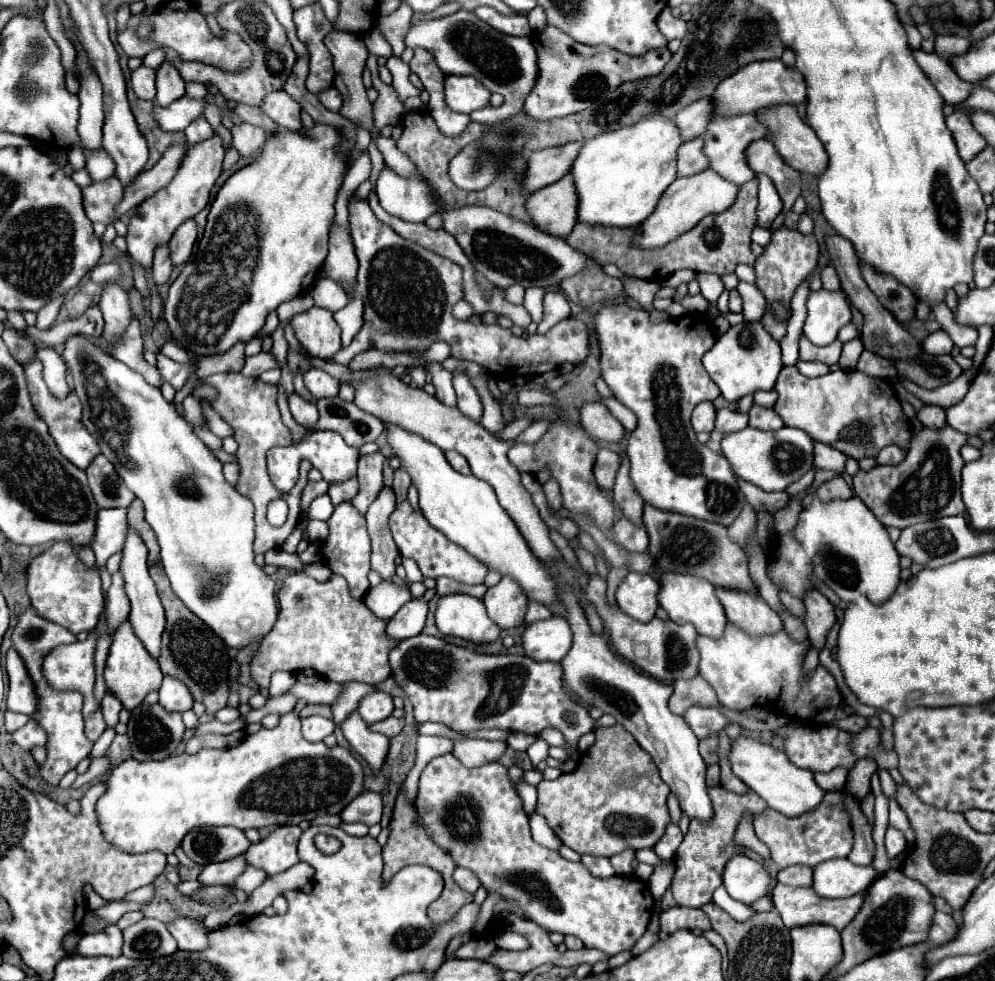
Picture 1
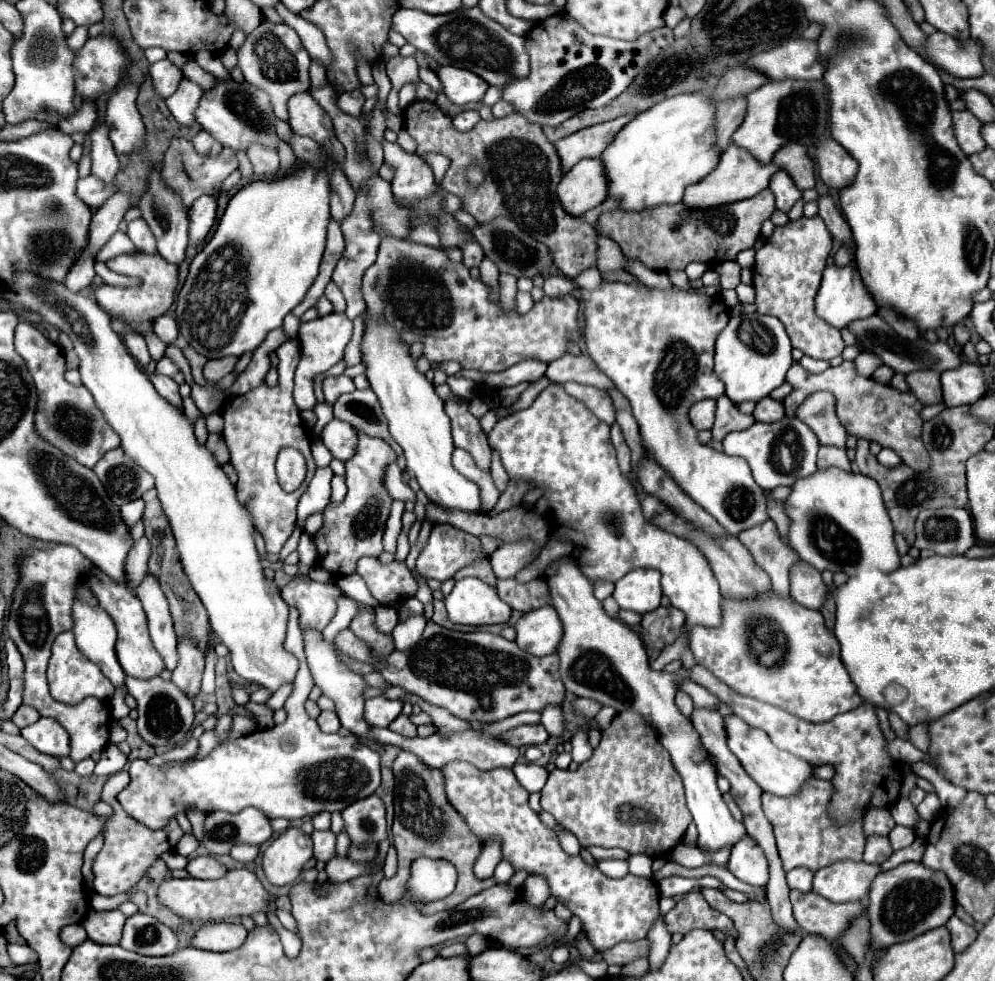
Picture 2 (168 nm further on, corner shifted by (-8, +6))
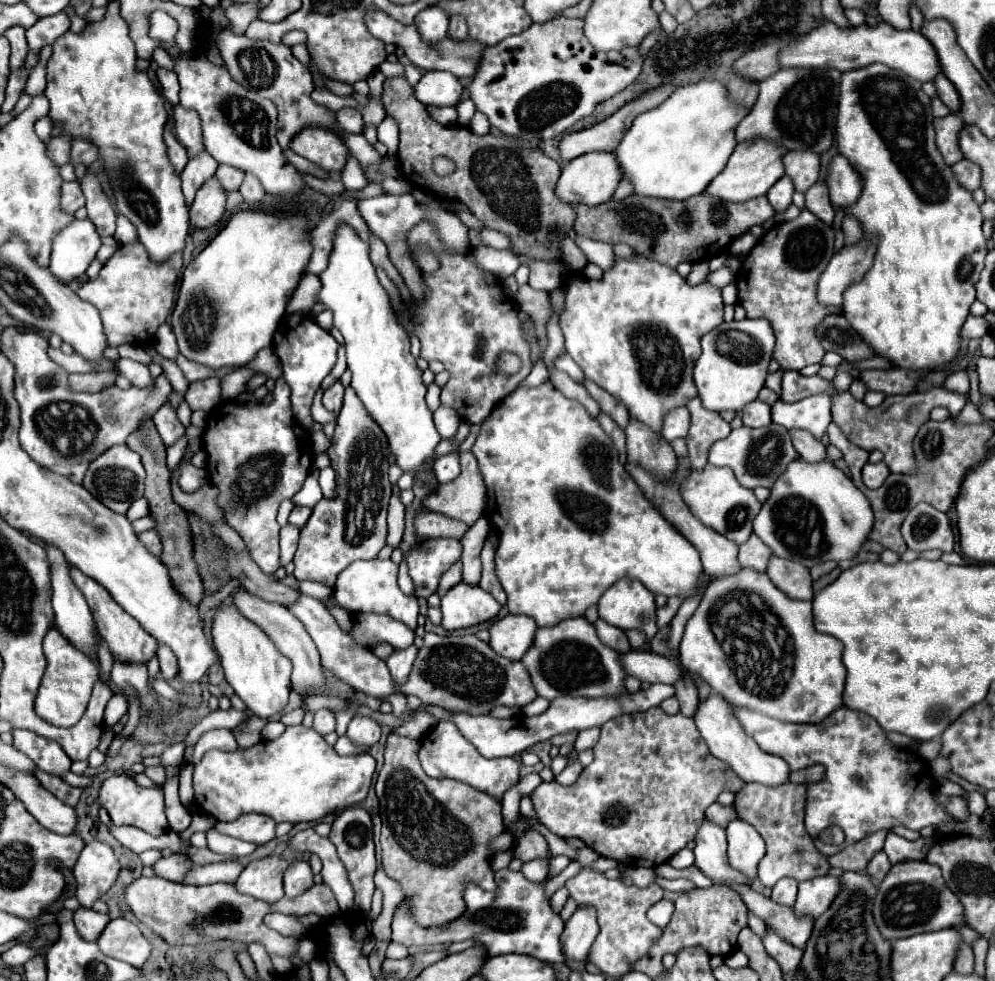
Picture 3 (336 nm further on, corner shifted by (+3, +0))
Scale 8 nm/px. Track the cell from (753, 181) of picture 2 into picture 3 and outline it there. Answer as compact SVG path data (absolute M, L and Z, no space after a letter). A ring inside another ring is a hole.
M748 141L748 143L736 145L724 171L720 171L712 179L712 183L706 187L704 195L718 197L718 199L724 199L730 203L738 203L738 201L742 203L742 201L750 201L754 197L766 195L766 191L784 175L782 153L786 153L786 149L778 149L778 145L770 145L768 141Z

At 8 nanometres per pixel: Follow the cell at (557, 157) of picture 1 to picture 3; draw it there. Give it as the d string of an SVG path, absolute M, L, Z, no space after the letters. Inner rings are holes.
M654 89L654 93L646 93L646 97L638 97L638 101L630 101L620 107L614 115L596 123L594 127L568 133L562 137L558 149L564 163L570 159L580 157L582 153L600 153L600 151L614 151L622 135L630 129L634 117L648 109L658 107L674 89Z

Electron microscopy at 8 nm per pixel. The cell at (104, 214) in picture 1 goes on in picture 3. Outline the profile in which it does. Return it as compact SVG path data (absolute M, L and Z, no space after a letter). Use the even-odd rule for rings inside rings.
M70 181L70 183L62 185L62 209L66 213L78 211L80 207L84 207L84 203L86 203L86 199L84 199L84 193L82 193L78 181Z

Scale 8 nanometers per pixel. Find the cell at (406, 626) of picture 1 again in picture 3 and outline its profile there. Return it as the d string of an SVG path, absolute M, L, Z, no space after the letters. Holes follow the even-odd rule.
M410 645L406 649L394 649L392 655L386 659L386 665L388 665L394 681L402 683L408 677L412 663L414 663L414 657L416 657L416 651L418 649L414 645Z

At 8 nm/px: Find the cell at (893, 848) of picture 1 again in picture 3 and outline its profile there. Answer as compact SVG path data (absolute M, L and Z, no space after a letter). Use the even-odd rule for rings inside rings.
M892 831L888 833L886 845L884 845L884 851L886 851L890 863L900 863L906 859L924 859L928 849L930 849L930 843L926 839L908 841L904 837L898 837Z

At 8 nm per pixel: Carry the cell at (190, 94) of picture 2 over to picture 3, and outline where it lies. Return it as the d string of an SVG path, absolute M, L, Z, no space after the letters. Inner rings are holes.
M180 103L174 105L174 129L178 141L188 149L188 157L194 157L194 153L204 149L200 121L194 109L186 109Z

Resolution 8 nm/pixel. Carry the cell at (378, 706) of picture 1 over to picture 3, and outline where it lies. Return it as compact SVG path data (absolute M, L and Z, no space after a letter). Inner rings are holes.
M356 715L350 725L348 725L348 733L350 739L354 739L354 743L360 745L374 745L380 739L380 725L366 715Z

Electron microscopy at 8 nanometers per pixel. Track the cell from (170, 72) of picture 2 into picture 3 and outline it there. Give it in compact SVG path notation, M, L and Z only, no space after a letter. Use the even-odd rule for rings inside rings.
M158 69L158 71L156 71L156 77L158 77L158 83L160 83L162 95L164 95L172 105L176 105L176 103L178 103L178 91L180 91L176 73L174 73L174 71L168 71L168 69Z

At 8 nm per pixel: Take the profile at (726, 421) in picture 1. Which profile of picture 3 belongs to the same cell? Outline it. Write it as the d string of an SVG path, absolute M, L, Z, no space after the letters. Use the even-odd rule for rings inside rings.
M692 399L686 409L690 409L692 425L686 437L688 441L688 459L692 469L702 469L708 463L708 449L718 439L724 439L730 433L730 423L726 423L716 411L702 407L702 401Z

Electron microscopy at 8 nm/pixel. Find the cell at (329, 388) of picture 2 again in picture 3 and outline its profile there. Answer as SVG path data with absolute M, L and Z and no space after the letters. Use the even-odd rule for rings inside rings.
M336 381L330 389L324 391L324 397L322 397L322 403L328 411L332 413L338 413L340 407L342 407L342 383Z

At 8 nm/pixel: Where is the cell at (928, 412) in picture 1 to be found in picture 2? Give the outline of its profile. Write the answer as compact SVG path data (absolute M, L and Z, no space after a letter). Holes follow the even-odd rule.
M915 371L915 373L907 373L905 379L911 393L915 393L923 405L943 403L943 393L941 393L937 371L919 371L919 373Z

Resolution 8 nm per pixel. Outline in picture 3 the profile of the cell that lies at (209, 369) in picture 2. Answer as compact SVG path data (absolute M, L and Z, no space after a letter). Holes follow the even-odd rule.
M208 377L202 381L194 381L188 387L188 393L184 397L192 411L212 411L220 403L220 379Z

